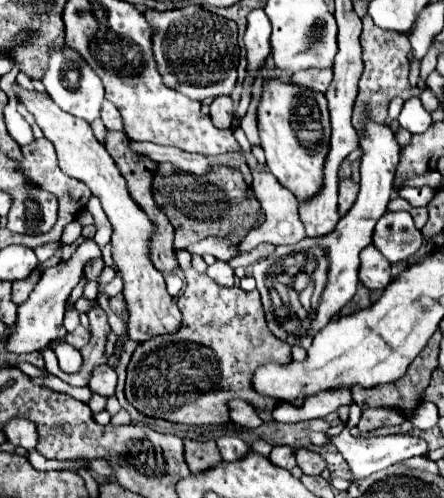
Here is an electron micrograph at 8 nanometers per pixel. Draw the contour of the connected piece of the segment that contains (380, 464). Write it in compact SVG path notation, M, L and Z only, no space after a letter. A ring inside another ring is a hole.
M344 430L342 434L330 438L328 434L324 432L310 432L308 434L310 442L314 446L336 446L338 452L342 452L342 456L346 458L346 462L350 464L352 468L352 480L362 480L362 478L368 478L370 474L378 472L378 470L384 470L400 460L406 460L406 458L412 458L412 456L422 456L426 454L428 450L428 444L426 440L422 438L414 438L414 436L406 436L406 434L398 434L398 436L366 436L366 438L354 438L348 430Z

